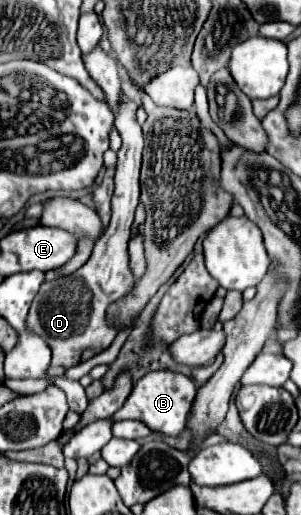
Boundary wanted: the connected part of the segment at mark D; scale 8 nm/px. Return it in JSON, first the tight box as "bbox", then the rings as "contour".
{"bbox":[28,96,142,366],"contour":[[[122,96],[116,110],[116,122],[122,136],[122,148],[118,150],[116,176],[114,176],[114,196],[112,196],[112,220],[104,234],[96,240],[90,260],[70,276],[44,282],[36,294],[30,314],[28,328],[42,336],[52,348],[52,366],[76,366],[102,350],[106,350],[118,334],[118,328],[108,322],[110,304],[126,298],[134,290],[134,274],[130,270],[128,240],[132,232],[134,210],[140,198],[140,162],[142,162],[142,130],[136,122],[136,104]]]}

